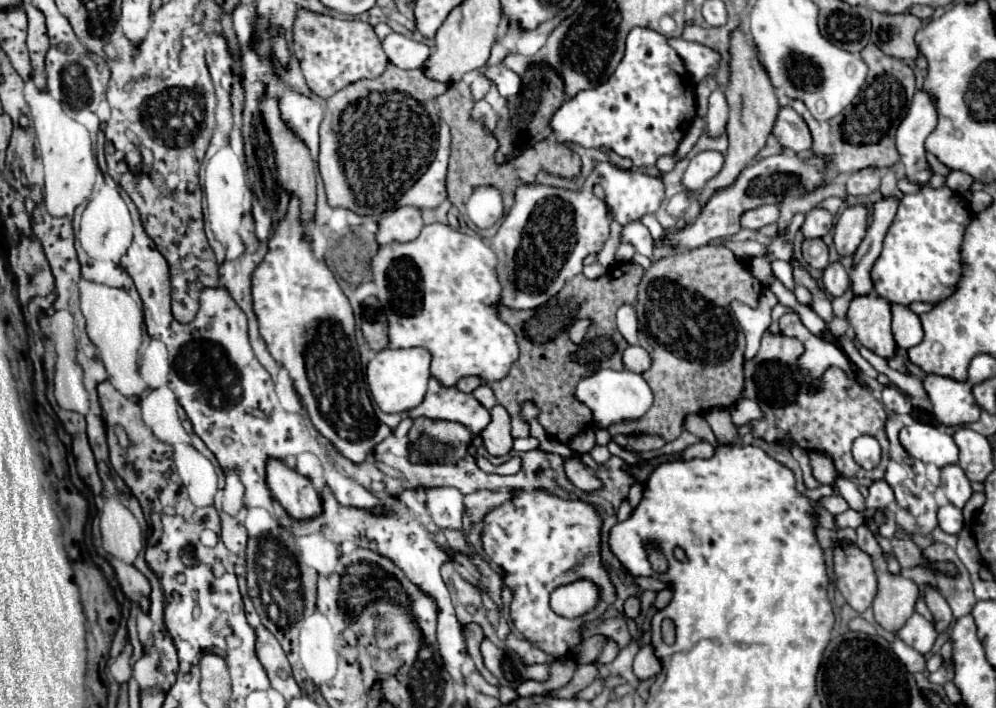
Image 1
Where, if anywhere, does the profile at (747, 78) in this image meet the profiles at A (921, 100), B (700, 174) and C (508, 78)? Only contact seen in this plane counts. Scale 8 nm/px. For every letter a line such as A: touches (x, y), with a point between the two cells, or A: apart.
A: apart
B: touches (715, 175)
C: apart

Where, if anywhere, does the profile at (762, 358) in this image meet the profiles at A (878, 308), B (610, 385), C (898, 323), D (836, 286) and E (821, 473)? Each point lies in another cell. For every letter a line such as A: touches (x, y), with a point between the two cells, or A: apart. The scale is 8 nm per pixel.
A: apart
B: apart
C: apart
D: apart
E: touches (829, 458)

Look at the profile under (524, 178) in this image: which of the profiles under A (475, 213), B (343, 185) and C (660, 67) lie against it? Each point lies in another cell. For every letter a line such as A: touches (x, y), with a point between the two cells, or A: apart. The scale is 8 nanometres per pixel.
A: touches (477, 188)
B: touches (435, 102)
C: touches (556, 140)

